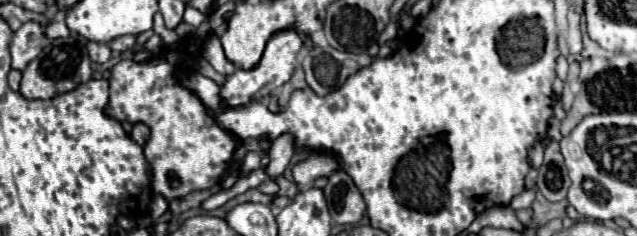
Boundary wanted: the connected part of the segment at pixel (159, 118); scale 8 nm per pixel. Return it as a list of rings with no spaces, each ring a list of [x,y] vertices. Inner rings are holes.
[[[186,35],[174,45],[164,45],[158,57],[144,63],[122,59],[112,67],[110,99],[104,113],[116,121],[144,123],[150,127],[150,137],[144,145],[144,155],[152,165],[152,191],[168,201],[184,197],[192,191],[214,187],[222,173],[230,167],[240,139],[222,129],[208,113],[200,97],[178,81],[178,73],[190,71],[192,63],[202,55],[194,35]],[[176,177],[180,187],[172,187],[170,179]]]

